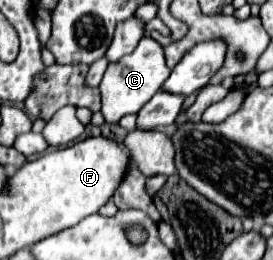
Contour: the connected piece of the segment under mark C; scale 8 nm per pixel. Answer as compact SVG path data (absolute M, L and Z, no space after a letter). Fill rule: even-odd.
M142 38L136 50L128 56L124 56L118 64L110 64L104 72L100 92L102 92L102 114L108 124L118 124L122 116L136 114L144 102L148 102L164 84L164 80L170 76L170 70L164 62L164 52L158 42L152 38Z

